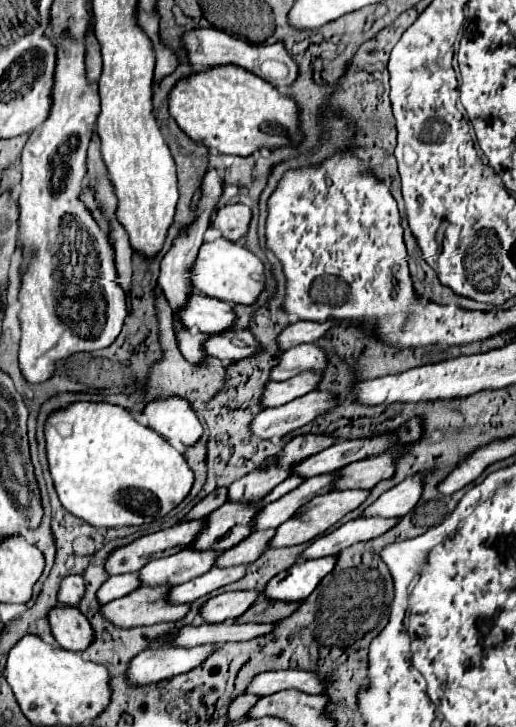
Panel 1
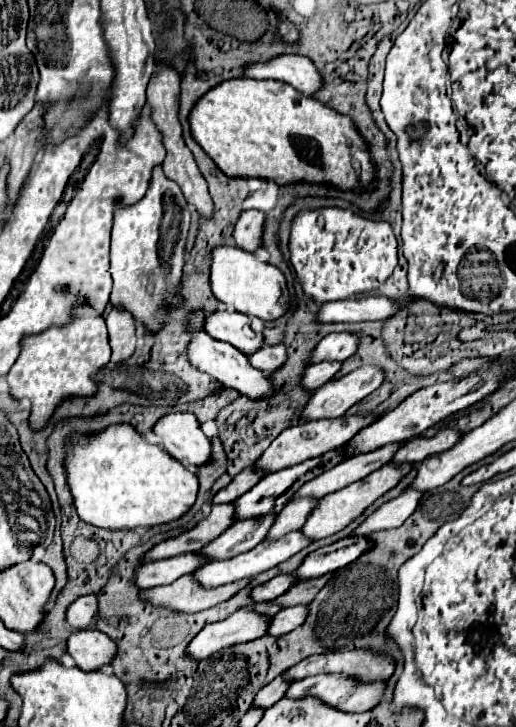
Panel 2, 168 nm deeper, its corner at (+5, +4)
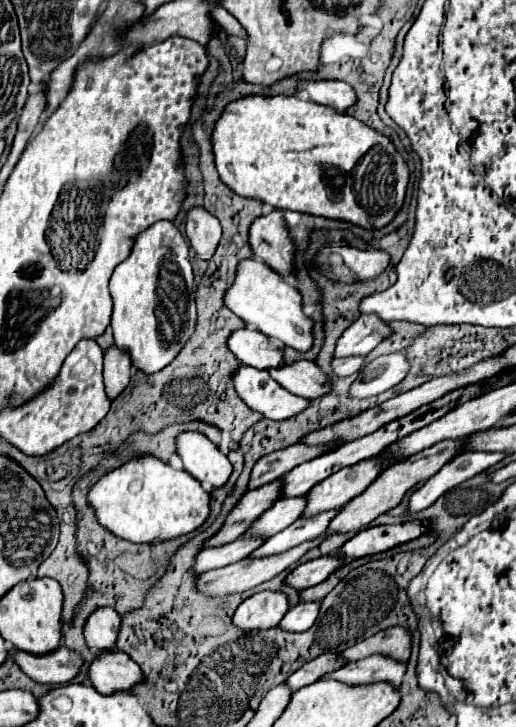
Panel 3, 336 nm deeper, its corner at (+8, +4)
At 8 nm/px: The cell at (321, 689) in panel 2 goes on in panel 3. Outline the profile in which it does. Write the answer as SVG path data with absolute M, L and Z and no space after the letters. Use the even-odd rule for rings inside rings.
M370 655L368 659L348 663L346 667L324 675L324 679L338 679L348 685L368 685L376 681L388 681L394 687L398 687L402 683L404 673L406 663L400 663L398 659L392 659L388 655Z

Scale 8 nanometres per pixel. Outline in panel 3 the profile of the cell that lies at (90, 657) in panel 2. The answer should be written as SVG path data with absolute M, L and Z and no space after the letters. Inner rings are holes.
M120 651L100 653L88 673L96 691L106 695L112 695L112 691L132 691L138 683L144 683L140 667Z

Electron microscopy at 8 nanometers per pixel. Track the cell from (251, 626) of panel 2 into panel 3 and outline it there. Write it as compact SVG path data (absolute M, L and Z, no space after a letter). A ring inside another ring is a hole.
M262 591L248 597L234 613L234 625L250 629L270 629L276 627L286 611L290 609L288 595L280 591Z

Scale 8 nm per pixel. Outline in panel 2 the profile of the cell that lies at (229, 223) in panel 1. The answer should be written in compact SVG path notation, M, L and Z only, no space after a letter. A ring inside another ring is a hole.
M247 209L243 215L239 215L233 231L233 241L243 251L255 251L261 247L261 233L263 233L263 221L265 213L257 209Z

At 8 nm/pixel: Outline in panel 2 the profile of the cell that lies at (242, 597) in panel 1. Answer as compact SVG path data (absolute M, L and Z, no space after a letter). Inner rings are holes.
M277 575L271 581L253 587L251 589L251 599L257 601L257 603L259 601L271 601L271 599L283 595L283 591L287 591L295 581L297 581L295 575Z

